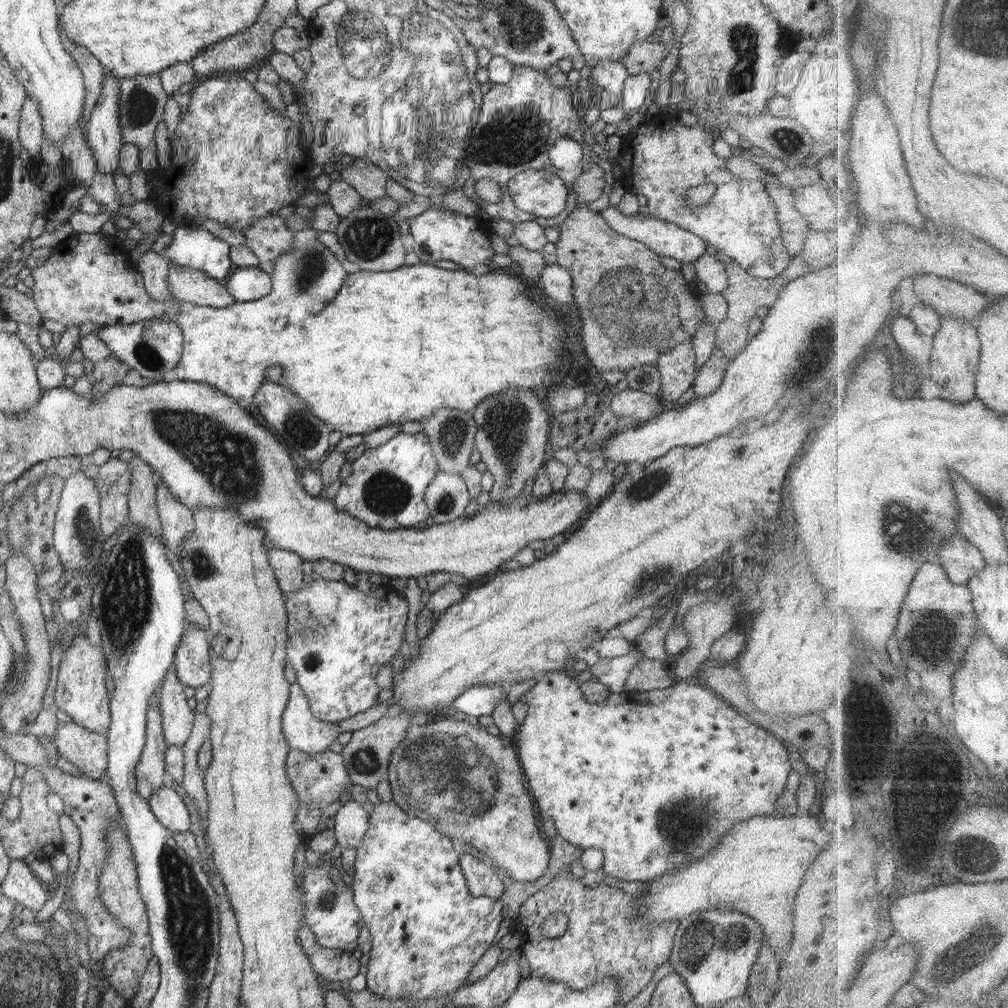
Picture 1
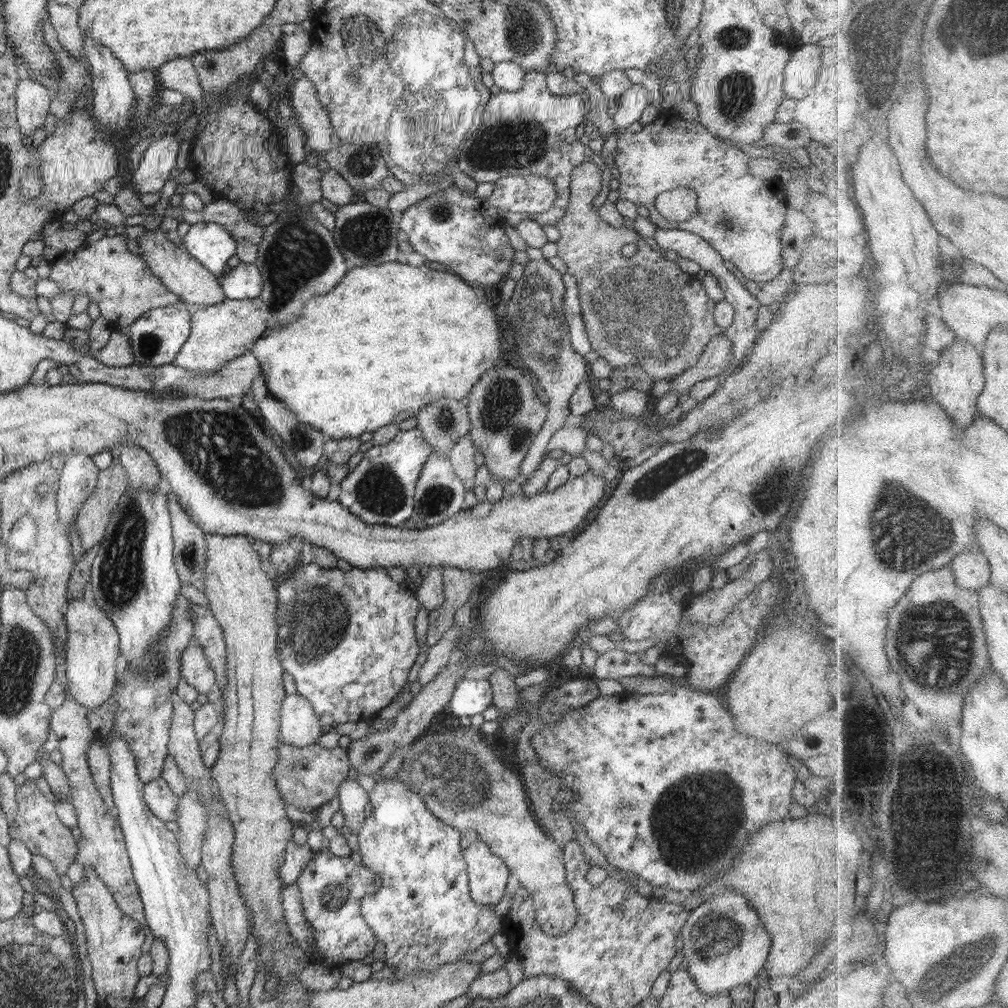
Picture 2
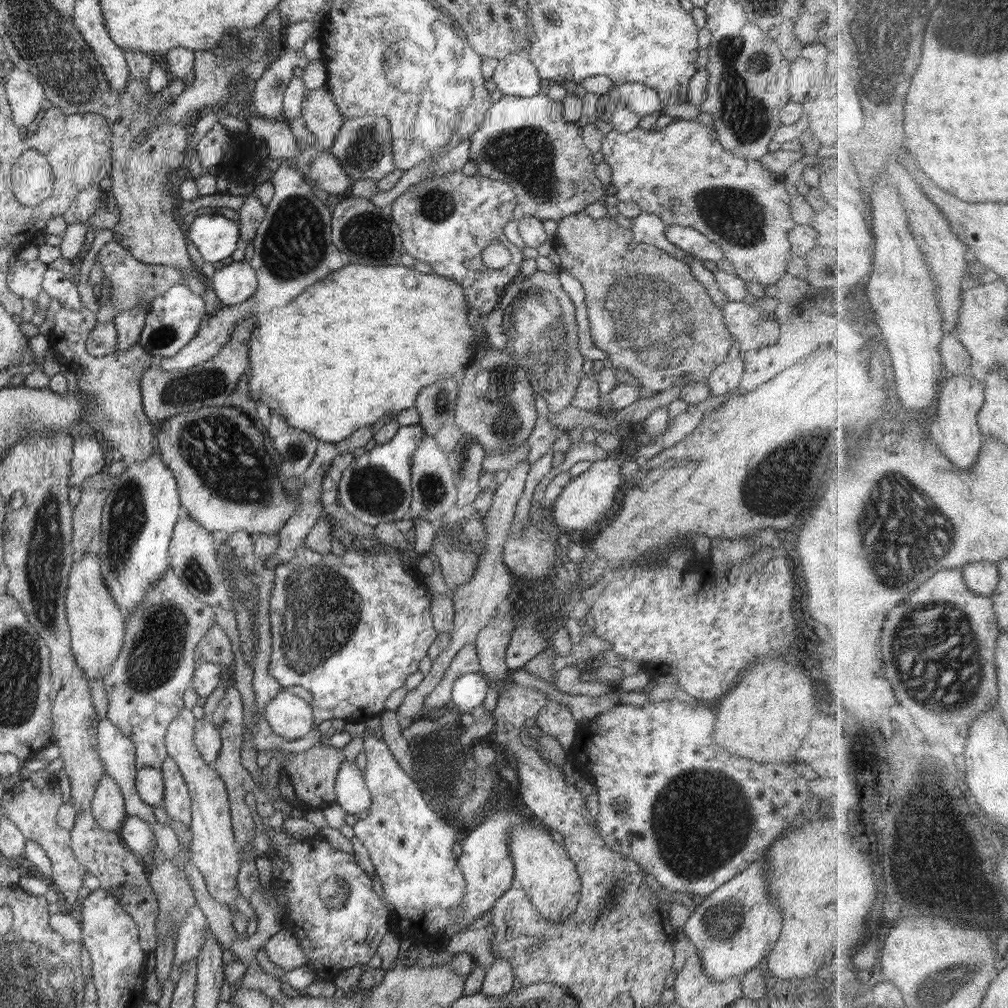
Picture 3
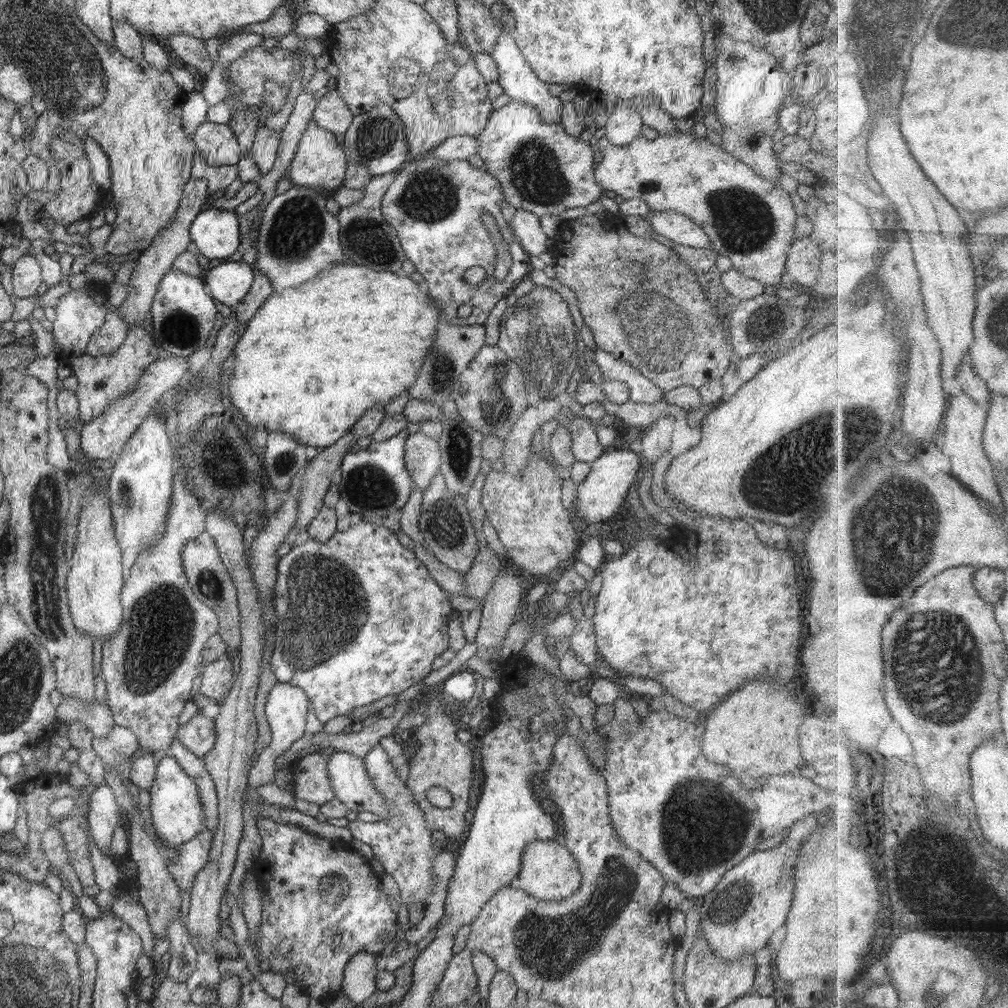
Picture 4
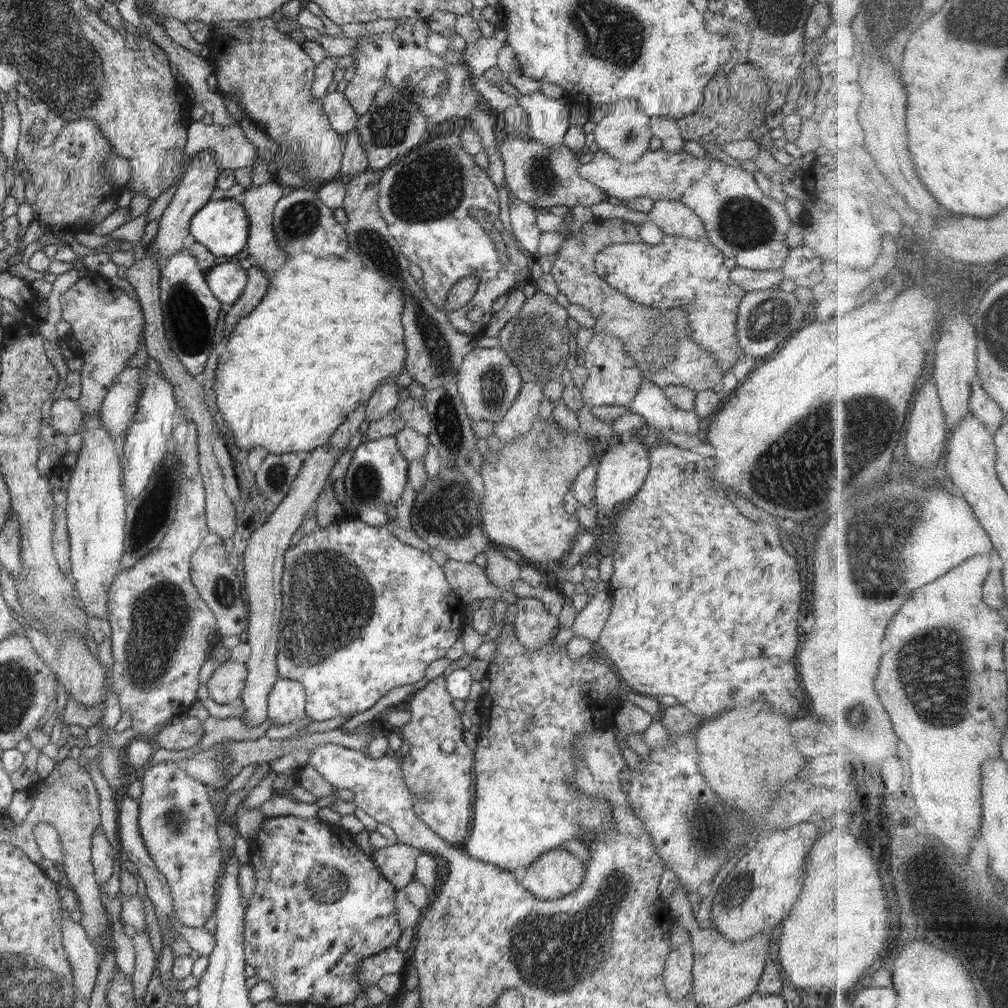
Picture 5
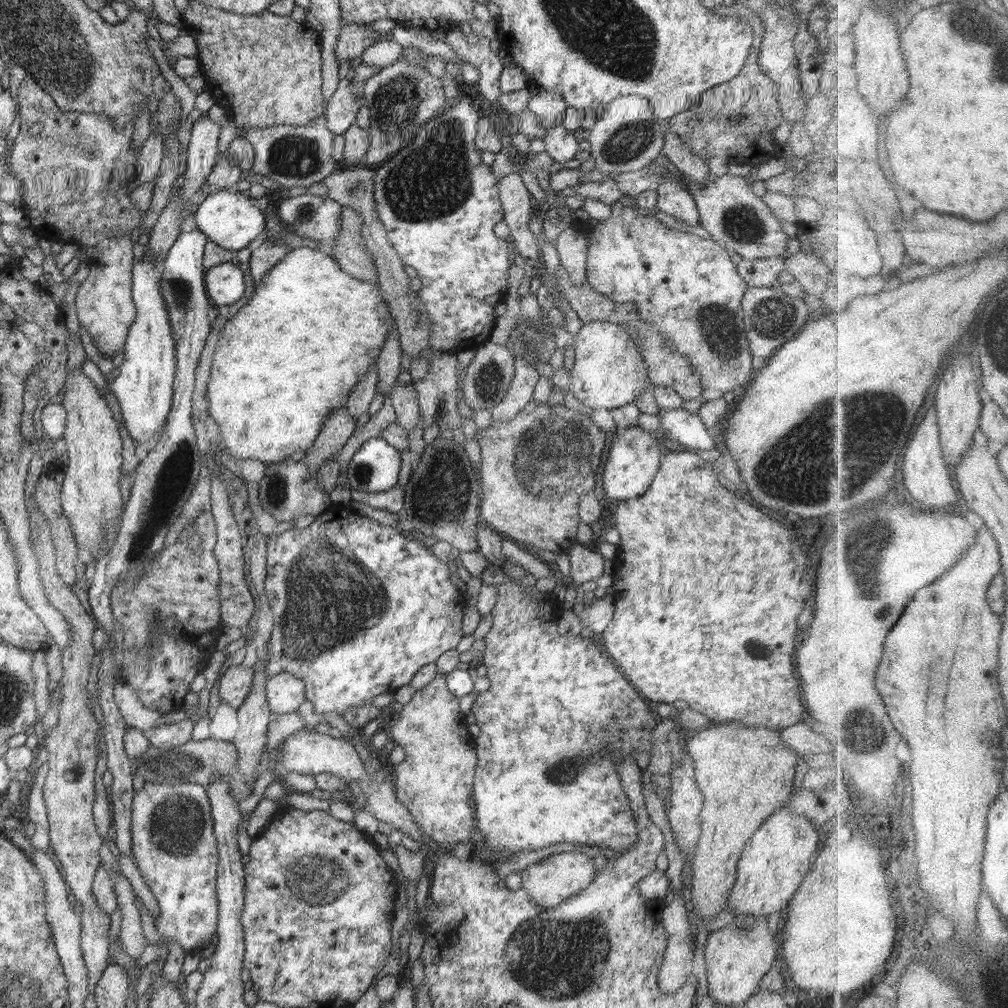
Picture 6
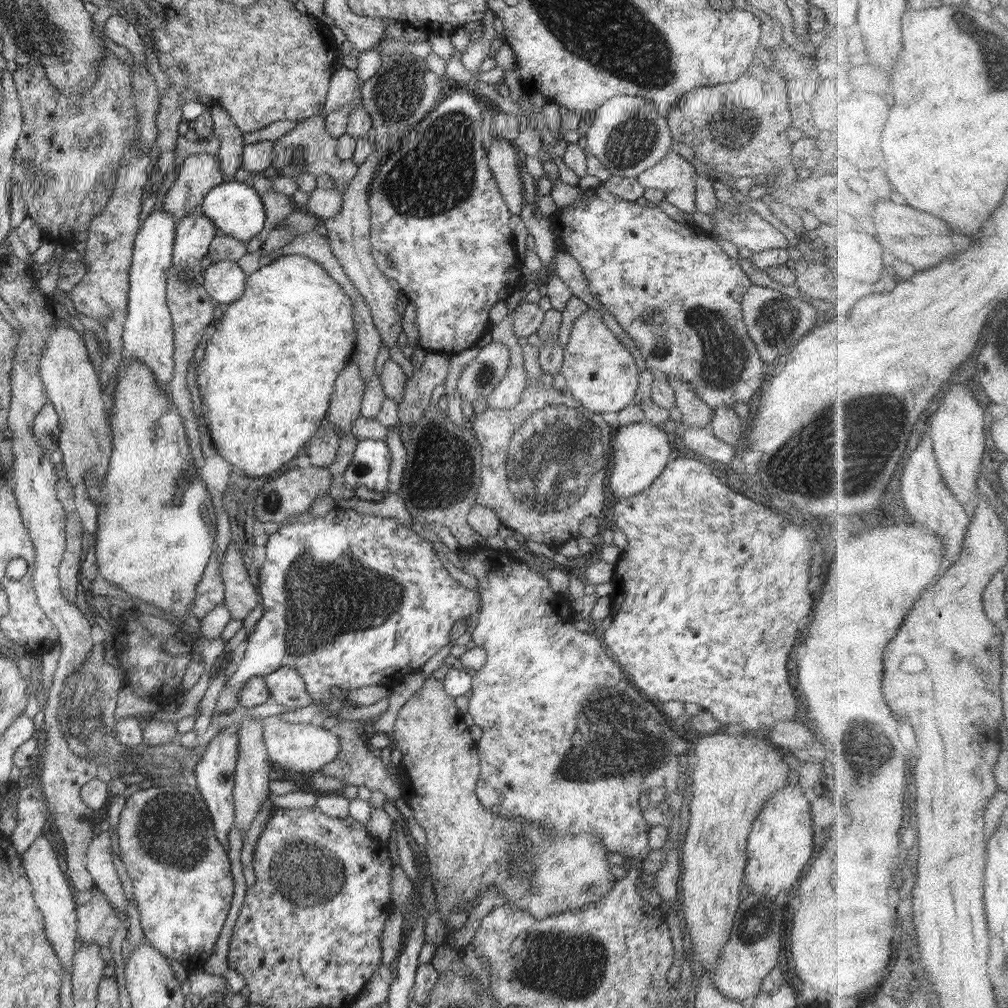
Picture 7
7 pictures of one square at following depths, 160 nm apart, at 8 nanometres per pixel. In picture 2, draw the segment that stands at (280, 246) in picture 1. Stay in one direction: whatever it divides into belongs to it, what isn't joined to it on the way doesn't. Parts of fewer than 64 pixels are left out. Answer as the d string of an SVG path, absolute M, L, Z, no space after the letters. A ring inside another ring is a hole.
M223 198L216 200L204 207L203 211L188 210L181 208L180 216L183 221L190 225L200 222L214 222L223 226L238 242L249 242L250 244L261 244L265 226L254 223L248 217L249 212L240 209L237 203L228 202Z

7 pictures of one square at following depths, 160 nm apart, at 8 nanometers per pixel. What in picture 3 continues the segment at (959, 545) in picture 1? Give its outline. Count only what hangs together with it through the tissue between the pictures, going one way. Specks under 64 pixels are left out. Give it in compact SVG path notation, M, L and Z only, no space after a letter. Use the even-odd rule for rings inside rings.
M992 561L967 564L962 568L968 587L974 593L993 597L1002 582L1000 566Z

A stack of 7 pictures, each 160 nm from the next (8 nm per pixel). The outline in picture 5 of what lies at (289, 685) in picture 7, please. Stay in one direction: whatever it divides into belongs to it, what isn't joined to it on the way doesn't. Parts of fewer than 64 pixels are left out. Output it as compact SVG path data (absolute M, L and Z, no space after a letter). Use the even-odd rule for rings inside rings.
M280 677L268 695L267 718L272 720L272 725L294 723L300 715L305 714L306 705L307 696L304 686L295 680Z

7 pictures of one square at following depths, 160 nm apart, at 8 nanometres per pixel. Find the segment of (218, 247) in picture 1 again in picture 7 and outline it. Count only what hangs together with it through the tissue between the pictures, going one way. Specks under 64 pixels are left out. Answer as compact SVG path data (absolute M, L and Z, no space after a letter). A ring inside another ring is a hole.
M225 181L210 190L199 207L219 233L246 242L257 236L264 228L264 220L267 218L262 199L250 182Z

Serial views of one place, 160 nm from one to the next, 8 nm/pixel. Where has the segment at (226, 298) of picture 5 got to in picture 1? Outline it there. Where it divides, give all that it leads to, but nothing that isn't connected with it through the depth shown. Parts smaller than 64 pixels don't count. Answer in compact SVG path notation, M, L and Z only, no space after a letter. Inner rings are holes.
M259 266L238 267L229 275L226 288L238 302L256 301L270 294L271 276Z

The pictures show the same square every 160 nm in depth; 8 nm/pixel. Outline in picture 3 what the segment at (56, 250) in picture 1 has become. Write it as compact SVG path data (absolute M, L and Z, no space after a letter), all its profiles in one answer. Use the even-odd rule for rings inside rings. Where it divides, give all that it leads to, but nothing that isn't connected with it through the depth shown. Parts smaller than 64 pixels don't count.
M114 239L101 248L95 257L95 263L96 260L99 262L99 269L102 271L103 278L108 280L112 306L117 313L123 310L132 310L135 308L135 304L149 304L153 298L156 298L159 294L164 294L175 284L186 284L185 274L183 274L181 268L144 264L136 260L125 246Z

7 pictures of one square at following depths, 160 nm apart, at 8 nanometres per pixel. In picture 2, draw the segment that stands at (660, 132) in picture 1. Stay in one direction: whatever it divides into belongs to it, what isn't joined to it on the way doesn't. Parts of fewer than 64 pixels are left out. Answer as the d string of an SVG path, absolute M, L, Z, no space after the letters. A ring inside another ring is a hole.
M662 118L643 126L640 132L631 133L630 129L618 130L618 143L612 158L618 167L620 176L619 198L629 200L649 210L649 218L657 227L663 229L687 230L701 236L717 250L723 259L730 260L747 278L756 282L770 282L784 268L782 258L781 228L789 204L784 194L784 186L777 177L764 180L750 175L747 169L749 150L741 146L734 147L720 141L697 121L680 118ZM674 188L688 188L698 195L697 213L688 220L676 222L666 219L655 207L655 200L661 192Z

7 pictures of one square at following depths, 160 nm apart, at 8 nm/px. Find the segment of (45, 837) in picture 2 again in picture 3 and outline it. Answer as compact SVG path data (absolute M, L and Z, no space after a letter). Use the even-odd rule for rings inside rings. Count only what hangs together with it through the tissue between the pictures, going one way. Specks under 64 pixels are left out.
M29 776L28 779L16 783L14 788L5 791L1 807L5 818L9 818L27 839L37 842L45 850L51 860L52 885L63 897L63 901L71 907L76 900L78 889L83 886L82 878L86 876L87 870L75 859L73 850L70 848L70 831L57 823L57 808L62 804L58 788L40 790L40 788L34 787Z

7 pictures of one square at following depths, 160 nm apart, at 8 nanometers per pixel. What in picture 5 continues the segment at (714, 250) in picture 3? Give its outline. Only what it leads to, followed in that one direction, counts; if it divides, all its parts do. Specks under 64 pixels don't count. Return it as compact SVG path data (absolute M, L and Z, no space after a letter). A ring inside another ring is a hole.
M662 200L654 203L647 220L654 222L663 234L698 238L707 236L702 219L682 202Z

